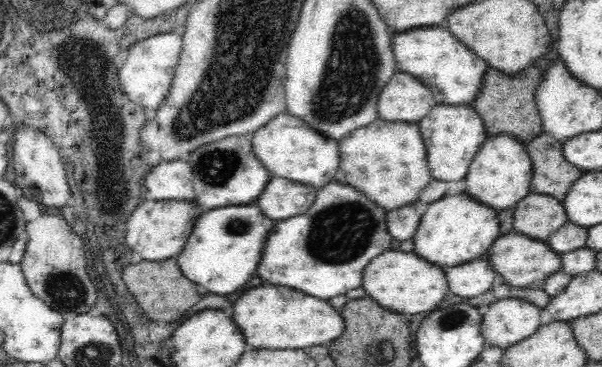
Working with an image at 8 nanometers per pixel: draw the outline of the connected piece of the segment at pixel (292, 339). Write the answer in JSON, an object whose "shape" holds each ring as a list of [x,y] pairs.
{"shape":[[[263,285],[247,291],[233,305],[233,320],[239,326],[245,343],[250,349],[300,349],[311,346],[328,345],[338,338],[345,329],[345,322],[338,310],[328,300],[319,301],[317,297],[305,295],[303,291]]]}

